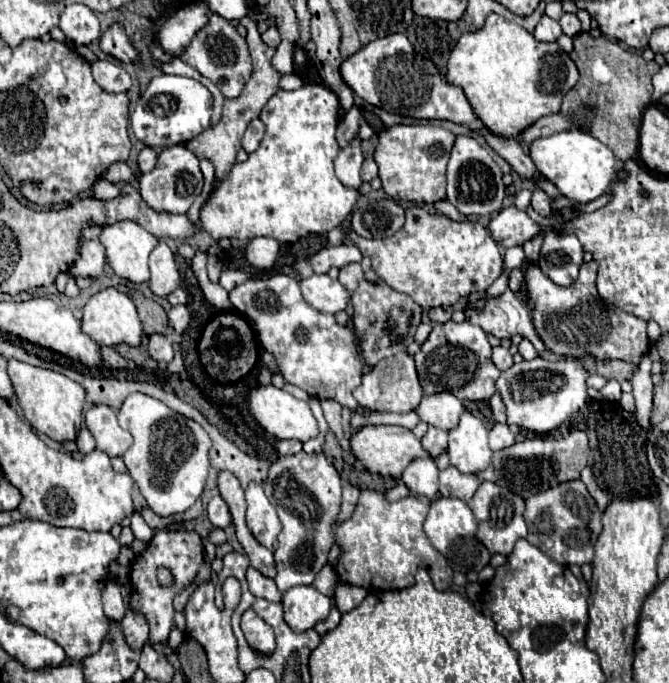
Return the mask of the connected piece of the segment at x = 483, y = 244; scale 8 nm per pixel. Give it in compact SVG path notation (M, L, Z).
M413 206L407 210L407 220L403 228L391 238L369 242L355 232L351 232L349 238L359 246L363 256L371 258L373 270L383 282L387 282L397 292L409 294L421 308L451 306L457 300L469 296L471 292L485 290L489 284L493 284L495 278L499 278L503 270L503 258L497 250L497 244L481 222L455 222L443 214L433 214L421 206Z

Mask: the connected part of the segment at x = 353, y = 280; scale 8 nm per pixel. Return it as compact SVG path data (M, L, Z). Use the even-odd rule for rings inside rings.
M349 264L349 266L341 268L341 272L339 272L339 282L341 282L349 292L353 292L353 290L357 288L361 276L363 276L361 266L359 266L359 264Z

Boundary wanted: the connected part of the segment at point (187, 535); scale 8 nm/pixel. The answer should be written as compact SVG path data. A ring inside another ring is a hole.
M159 530L155 532L155 536L151 538L151 542L147 544L147 550L137 556L131 564L131 572L129 572L129 586L133 588L129 594L129 608L135 612L141 612L149 626L149 642L151 644L167 644L169 640L169 632L175 628L173 622L173 598L177 594L181 594L197 576L201 564L203 564L203 542L201 536L197 532L165 532ZM167 568L173 576L171 586L161 586L157 580L157 570Z

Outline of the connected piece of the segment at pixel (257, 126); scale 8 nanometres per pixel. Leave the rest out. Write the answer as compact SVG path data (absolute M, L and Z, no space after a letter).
M255 118L255 120L247 126L247 130L245 130L243 138L241 138L243 150L245 150L247 154L255 152L257 146L259 146L259 142L261 142L261 138L263 138L263 134L265 134L265 126L263 126L263 122L261 122L259 118Z

